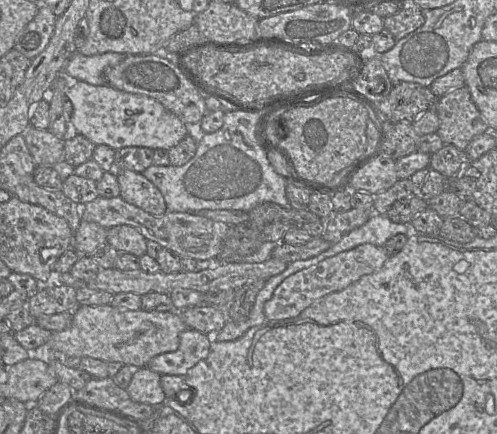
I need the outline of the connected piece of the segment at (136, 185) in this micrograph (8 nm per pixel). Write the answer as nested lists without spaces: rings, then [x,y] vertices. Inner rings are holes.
[[[123,170],[117,173],[120,197],[153,216],[168,212],[165,200],[159,189],[142,173]]]

